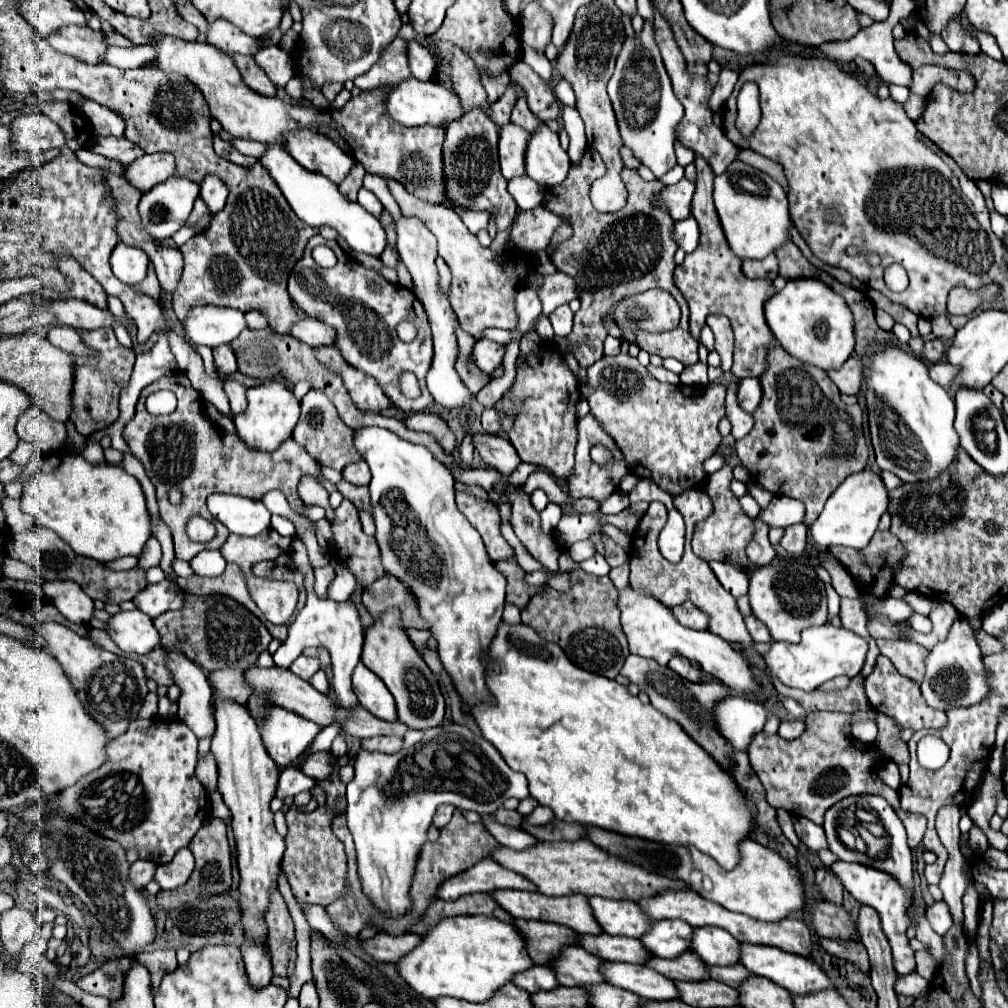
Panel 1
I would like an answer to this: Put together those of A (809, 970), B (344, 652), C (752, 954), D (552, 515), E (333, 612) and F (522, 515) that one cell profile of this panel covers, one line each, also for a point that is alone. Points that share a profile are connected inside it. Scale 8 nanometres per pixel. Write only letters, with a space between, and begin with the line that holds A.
A C
B E
D
F

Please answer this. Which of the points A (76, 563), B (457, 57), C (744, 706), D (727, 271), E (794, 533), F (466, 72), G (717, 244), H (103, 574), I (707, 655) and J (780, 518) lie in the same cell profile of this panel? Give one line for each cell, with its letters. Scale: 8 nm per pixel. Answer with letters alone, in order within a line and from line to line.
A H
B F
C
D G
E
I
J

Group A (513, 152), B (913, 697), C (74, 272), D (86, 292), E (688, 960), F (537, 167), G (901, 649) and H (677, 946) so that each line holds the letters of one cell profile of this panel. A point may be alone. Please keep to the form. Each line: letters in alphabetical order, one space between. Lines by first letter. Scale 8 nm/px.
A
B
C D
E
F
G
H

